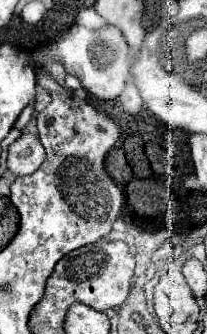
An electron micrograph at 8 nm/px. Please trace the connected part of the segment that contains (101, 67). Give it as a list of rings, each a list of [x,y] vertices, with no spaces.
[[[75,24],[63,34],[59,42],[42,50],[41,53],[38,53],[38,50],[31,53],[35,70],[42,68],[48,60],[59,62],[67,74],[77,76],[81,86],[99,100],[119,98],[129,78],[129,66],[133,62],[129,44],[125,42],[121,30],[117,30],[115,26],[105,26],[101,30],[87,30]]]

